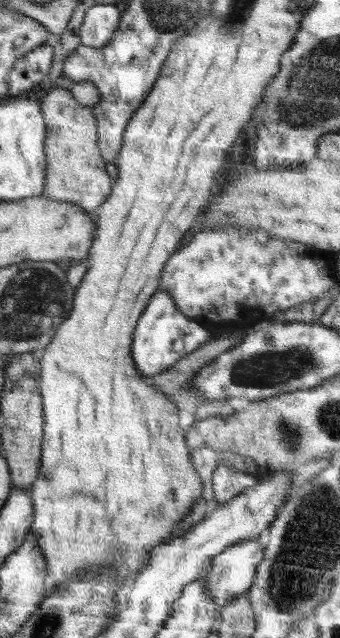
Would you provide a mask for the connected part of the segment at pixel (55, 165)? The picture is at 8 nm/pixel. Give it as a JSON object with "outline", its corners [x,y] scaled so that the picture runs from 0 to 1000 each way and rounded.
{"outline":[[[197,130],[124,149],[118,161],[135,188],[135,249],[150,249],[150,268],[138,268],[138,296],[126,306],[162,315],[221,320],[279,345],[282,331],[326,306],[332,281],[312,268],[309,246],[288,230],[276,176],[212,150]]]}

